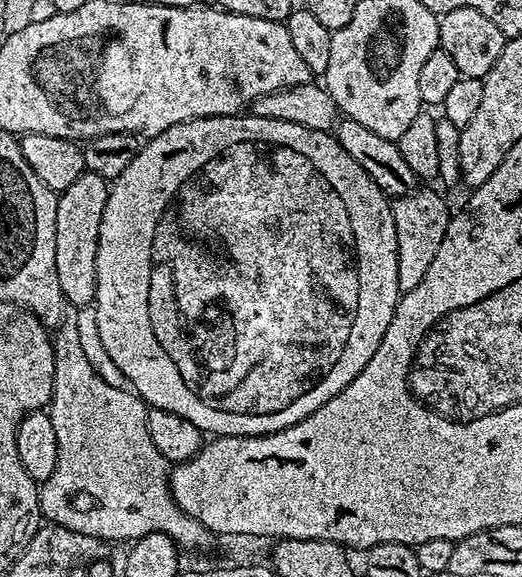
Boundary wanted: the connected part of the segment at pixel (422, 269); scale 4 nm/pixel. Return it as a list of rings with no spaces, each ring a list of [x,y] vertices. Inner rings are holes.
[[[416,190],[405,196],[396,196],[390,201],[391,213],[393,214],[393,226],[397,238],[397,282],[400,293],[413,290],[425,278],[429,266],[433,266],[433,258],[437,258],[437,250],[447,233],[447,227],[451,224],[452,209],[447,209],[447,204],[435,192],[422,192]]]

